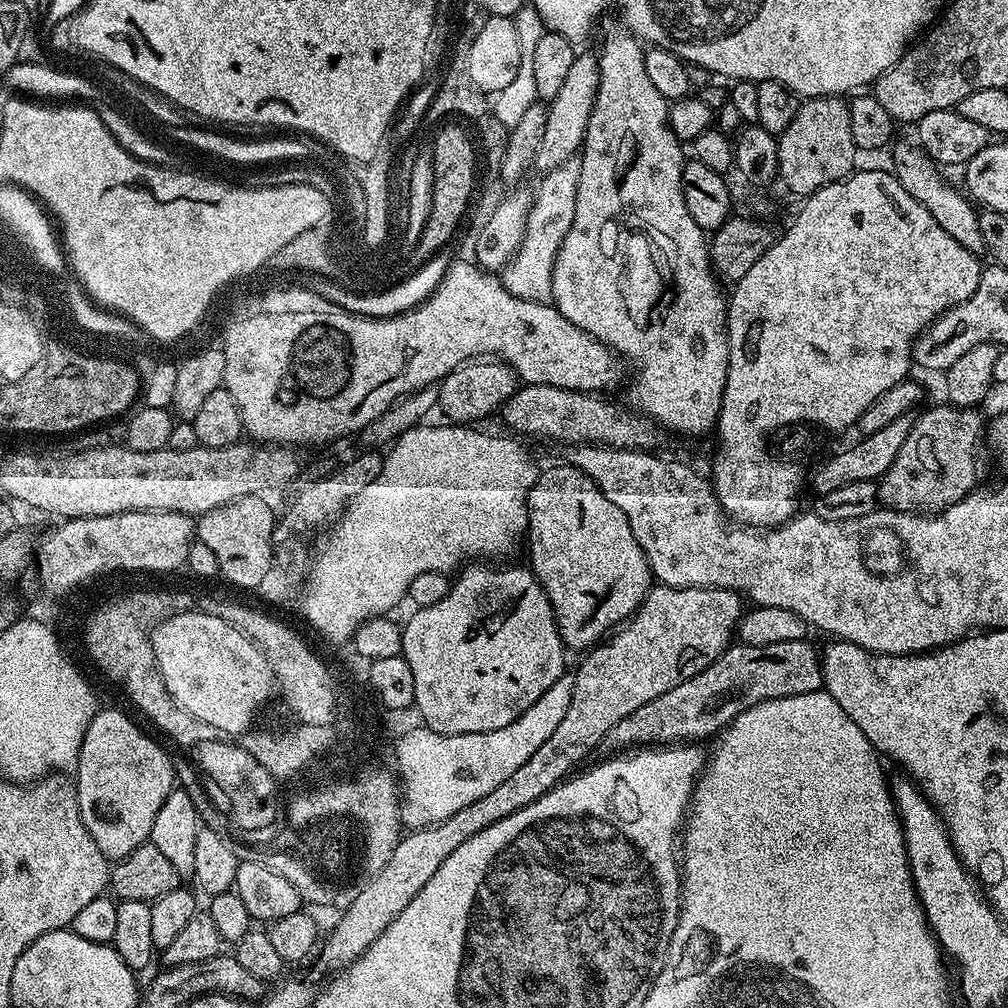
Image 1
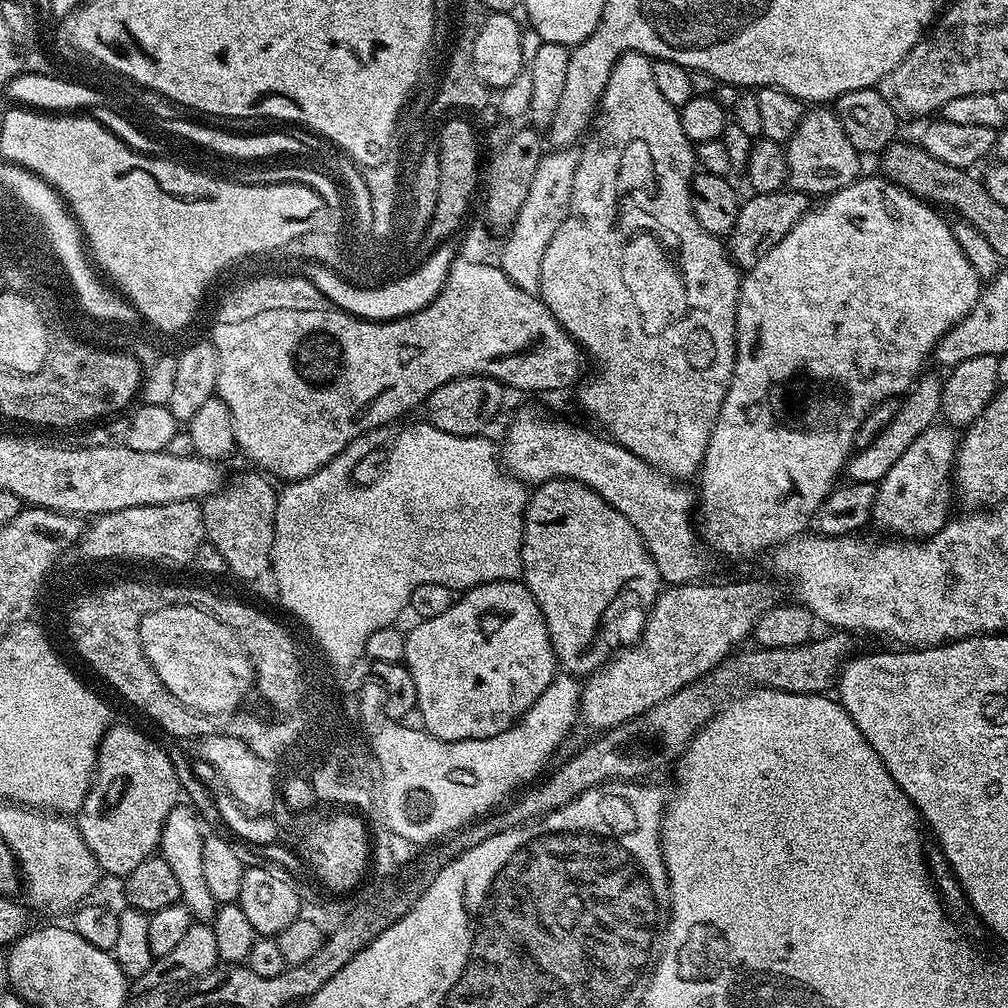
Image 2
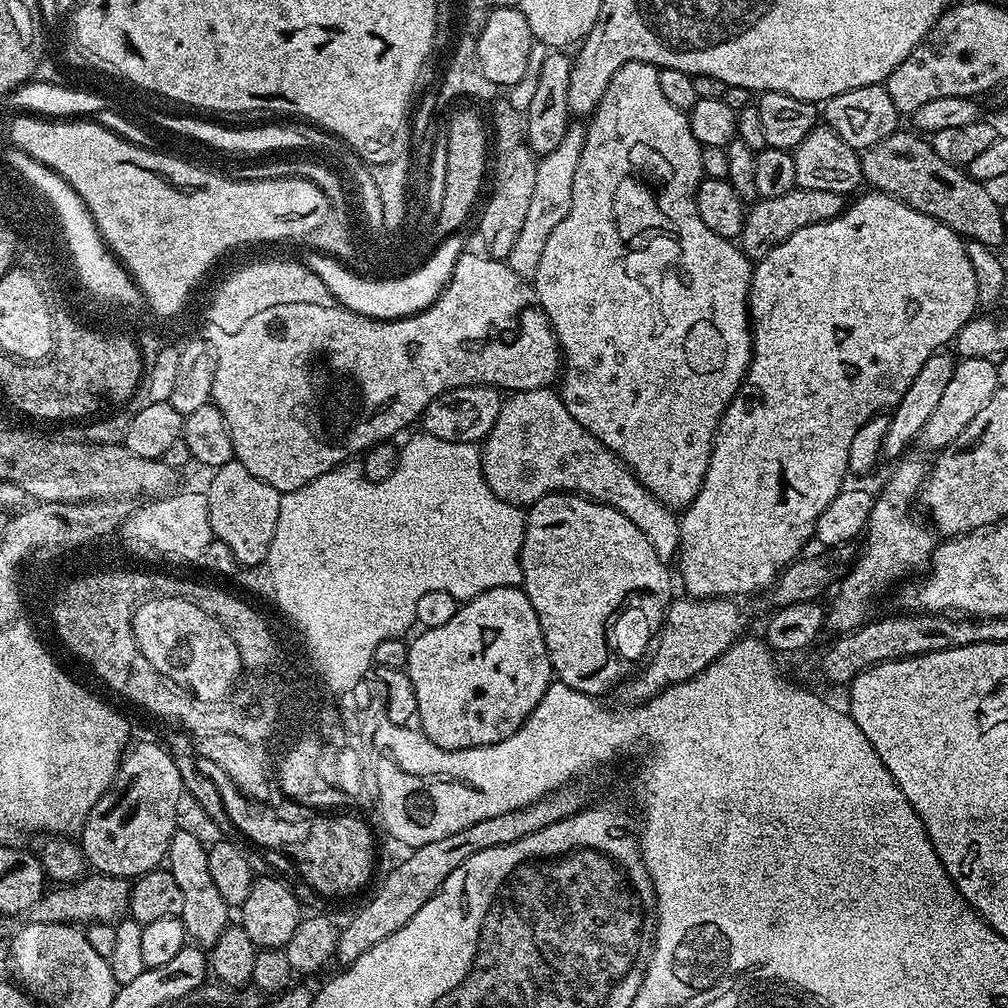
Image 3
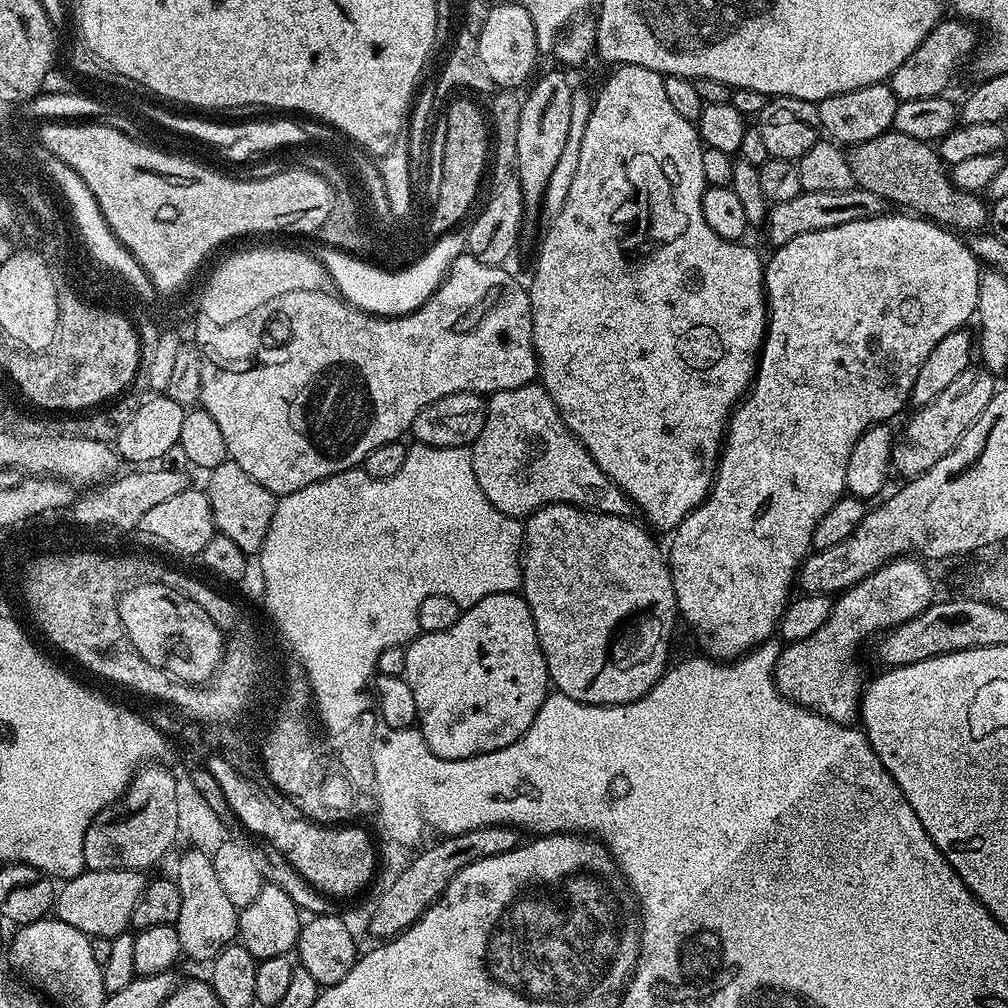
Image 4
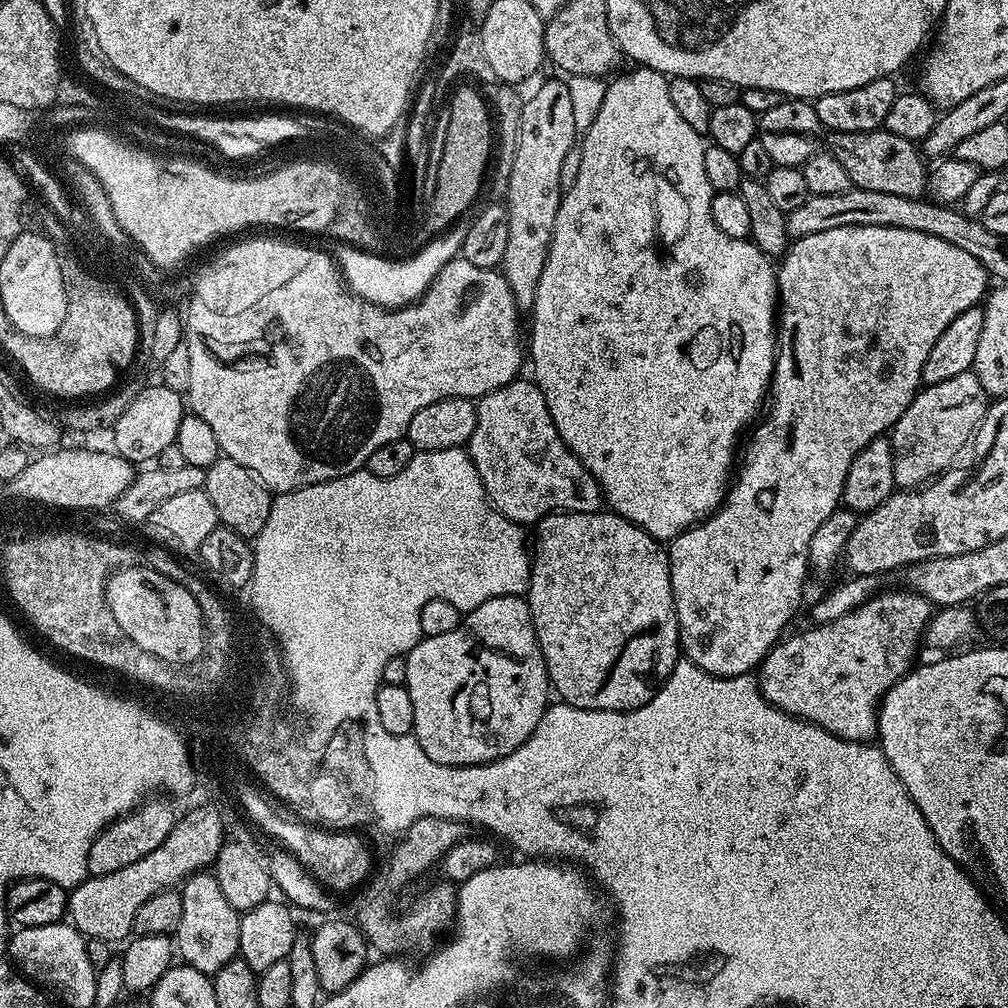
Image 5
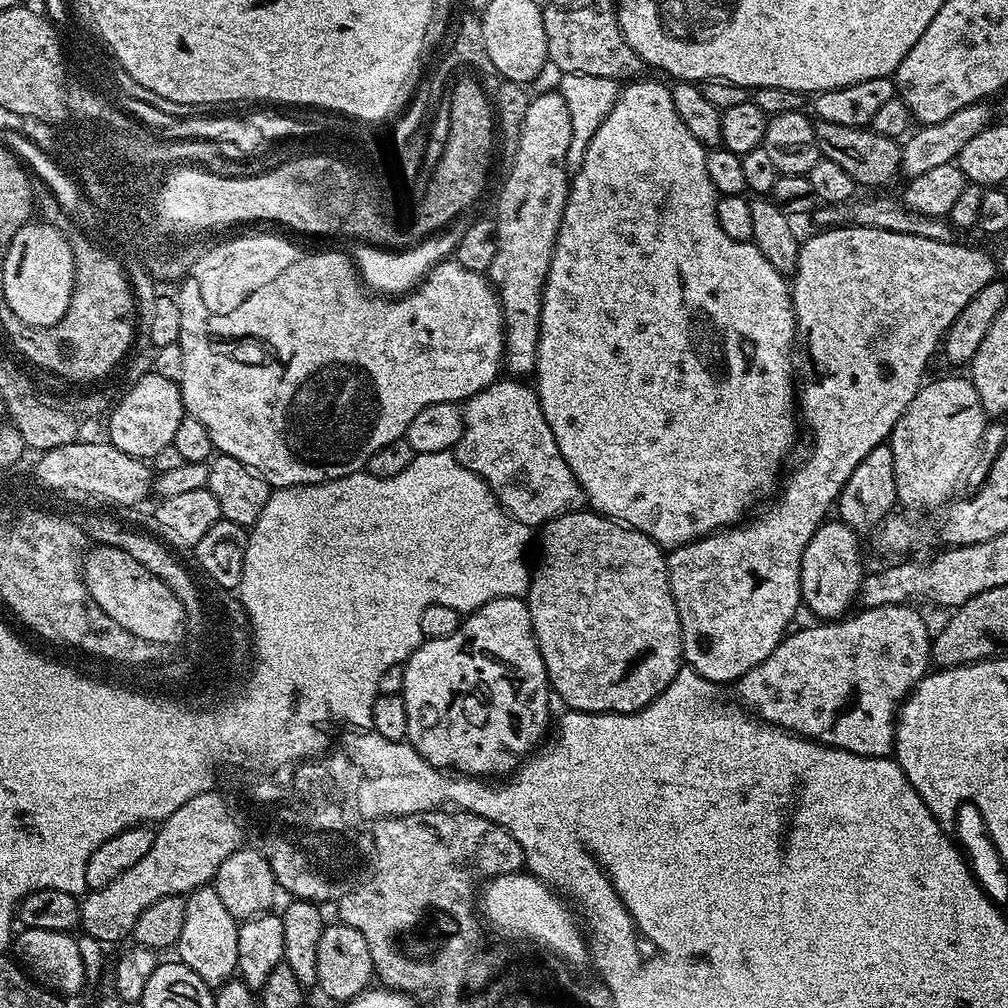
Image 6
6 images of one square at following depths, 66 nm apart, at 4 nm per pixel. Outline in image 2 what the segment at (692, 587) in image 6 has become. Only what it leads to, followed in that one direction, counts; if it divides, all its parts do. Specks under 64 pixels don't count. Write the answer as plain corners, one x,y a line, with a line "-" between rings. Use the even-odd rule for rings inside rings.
864,174
850,186
817,203
753,268
743,273
736,307
736,361
732,380
728,384
722,410
718,410
704,463
698,473
698,532
711,551
713,548
724,556
756,556
767,548
775,549
784,541
801,535
807,529
804,527
813,523
818,506
822,506
841,479
839,476
845,471
866,414
882,402
903,397
921,375
920,367
927,356
929,359
933,355
936,343
978,302
982,281
970,266
966,254
962,254
962,246
958,246
949,221
944,221
939,214
933,205
899,188
883,175

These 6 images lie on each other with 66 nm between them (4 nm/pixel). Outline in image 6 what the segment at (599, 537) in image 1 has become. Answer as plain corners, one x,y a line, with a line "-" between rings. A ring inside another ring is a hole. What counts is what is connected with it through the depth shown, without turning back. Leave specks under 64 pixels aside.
591,510
562,514
551,520
549,524
543,525
542,532
544,532
544,545
541,546
540,552
544,557
531,573
526,603
530,610
536,645
546,666
551,691
555,695
557,692
568,703
569,709
578,712
641,712
647,704
654,702
656,696
663,694
666,686
670,686
670,682
682,666
680,619
670,590
665,549
654,543
646,534
627,528
624,524
617,524
615,520
609,520
607,516
601,516
600,513

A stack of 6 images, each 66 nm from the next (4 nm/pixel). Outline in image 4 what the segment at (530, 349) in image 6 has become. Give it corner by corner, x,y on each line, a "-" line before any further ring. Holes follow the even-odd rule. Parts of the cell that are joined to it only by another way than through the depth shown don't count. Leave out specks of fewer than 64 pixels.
563,71
560,72
548,72
540,81
537,79
527,89
528,97
525,95
522,100
522,122
518,122
514,176
524,195
524,207
528,210
539,209
543,205
550,174
554,172
554,166
558,166
562,150
570,146
570,102
574,85
563,76

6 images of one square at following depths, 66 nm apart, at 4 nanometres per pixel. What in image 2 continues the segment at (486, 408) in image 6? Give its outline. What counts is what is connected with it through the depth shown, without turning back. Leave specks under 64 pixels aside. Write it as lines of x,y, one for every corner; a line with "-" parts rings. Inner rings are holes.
524,408
508,424
502,444
502,464
508,475
526,486
547,480
577,480
594,490
638,530
658,566
665,585
691,584
704,572
705,545
694,523
698,500
687,483
673,480
650,466
638,454
615,444
607,435
595,436
564,420
555,420
536,408

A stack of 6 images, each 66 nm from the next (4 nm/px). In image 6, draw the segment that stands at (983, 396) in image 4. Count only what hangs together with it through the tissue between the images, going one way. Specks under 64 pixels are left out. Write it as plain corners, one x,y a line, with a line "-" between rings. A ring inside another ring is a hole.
967,375
944,376
941,380
931,380
921,386
914,402
906,406
906,414
898,418
890,437
890,447
894,454
896,499
901,505
905,504
916,512
928,512
931,508
943,509
953,499
957,491
956,483
959,482
960,475
962,480
969,471
983,441
986,427
986,413
978,398
978,390

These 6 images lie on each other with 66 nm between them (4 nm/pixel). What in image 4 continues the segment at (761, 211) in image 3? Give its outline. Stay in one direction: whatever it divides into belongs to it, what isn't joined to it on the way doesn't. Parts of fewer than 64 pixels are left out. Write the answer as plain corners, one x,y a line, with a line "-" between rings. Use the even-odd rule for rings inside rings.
858,187
848,188
846,191
816,190
800,192
797,198
790,198
787,202
771,205
764,223
764,231
768,236
771,247
777,248
788,240
814,230
833,229
849,222
861,221
862,218
883,215
888,208
888,202
878,194

